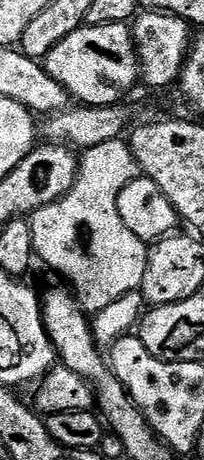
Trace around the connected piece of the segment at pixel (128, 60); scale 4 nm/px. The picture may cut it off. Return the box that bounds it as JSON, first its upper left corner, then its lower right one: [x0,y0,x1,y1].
[42,23,140,107]

